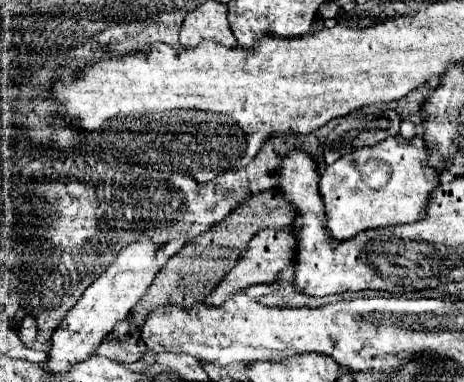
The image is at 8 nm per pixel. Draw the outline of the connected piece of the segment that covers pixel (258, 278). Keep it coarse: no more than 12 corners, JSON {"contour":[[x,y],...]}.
{"contour":[[287,230],[257,232],[205,304],[269,284],[295,258]]}

